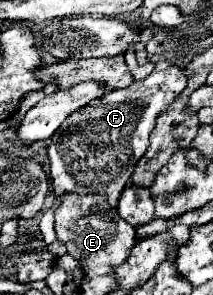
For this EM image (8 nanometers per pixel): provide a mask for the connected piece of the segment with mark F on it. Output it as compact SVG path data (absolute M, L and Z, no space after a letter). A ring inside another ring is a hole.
M158 61L148 77L134 81L126 89L110 91L102 99L90 103L90 107L70 115L70 119L66 119L66 123L52 135L48 147L56 201L66 193L98 193L116 209L120 193L128 185L136 163L146 153L148 137L158 113L170 107L186 87L186 81L188 79L182 69L166 61Z

